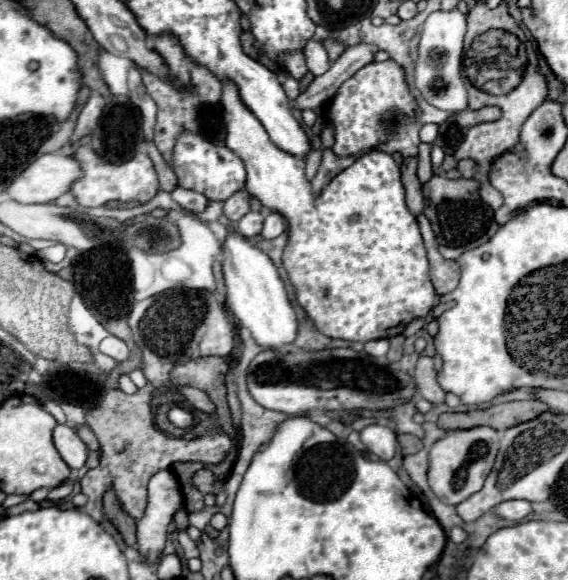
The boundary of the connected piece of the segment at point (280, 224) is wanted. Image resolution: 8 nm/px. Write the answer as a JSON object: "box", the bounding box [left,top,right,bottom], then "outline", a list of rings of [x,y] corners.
{"box":[261,212,285,240],"outline":[[[275,212],[267,214],[261,236],[263,236],[263,238],[267,238],[267,240],[271,240],[271,238],[281,236],[283,232],[285,232],[285,220],[283,220],[283,216],[279,216],[279,214],[275,214]]]}

